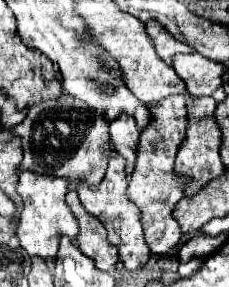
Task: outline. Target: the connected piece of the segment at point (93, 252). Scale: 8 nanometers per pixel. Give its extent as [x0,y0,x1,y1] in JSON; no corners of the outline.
[65,191,119,271]

